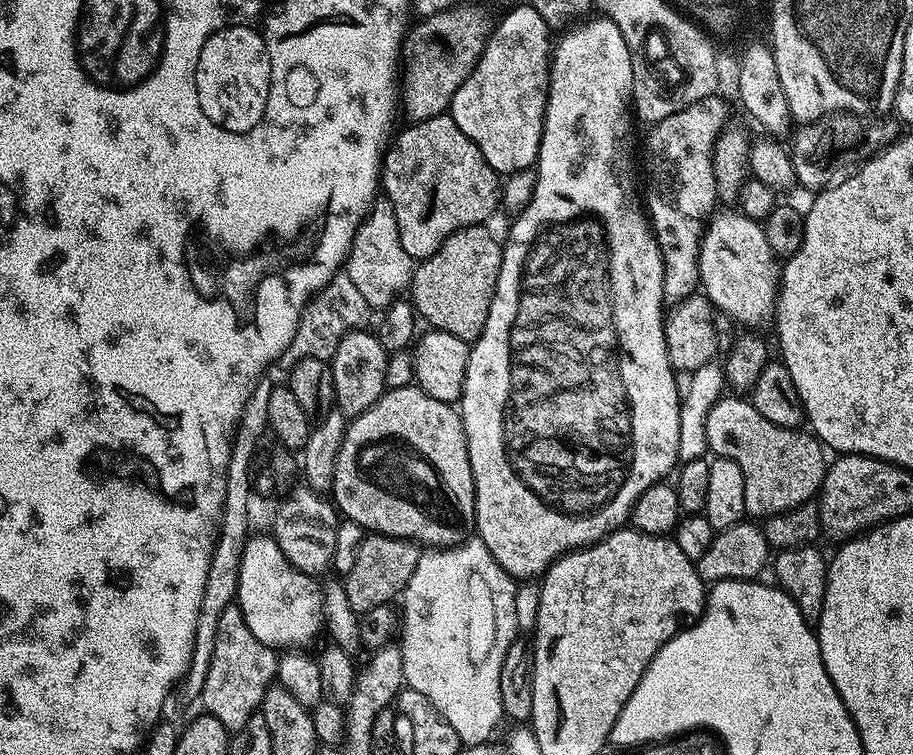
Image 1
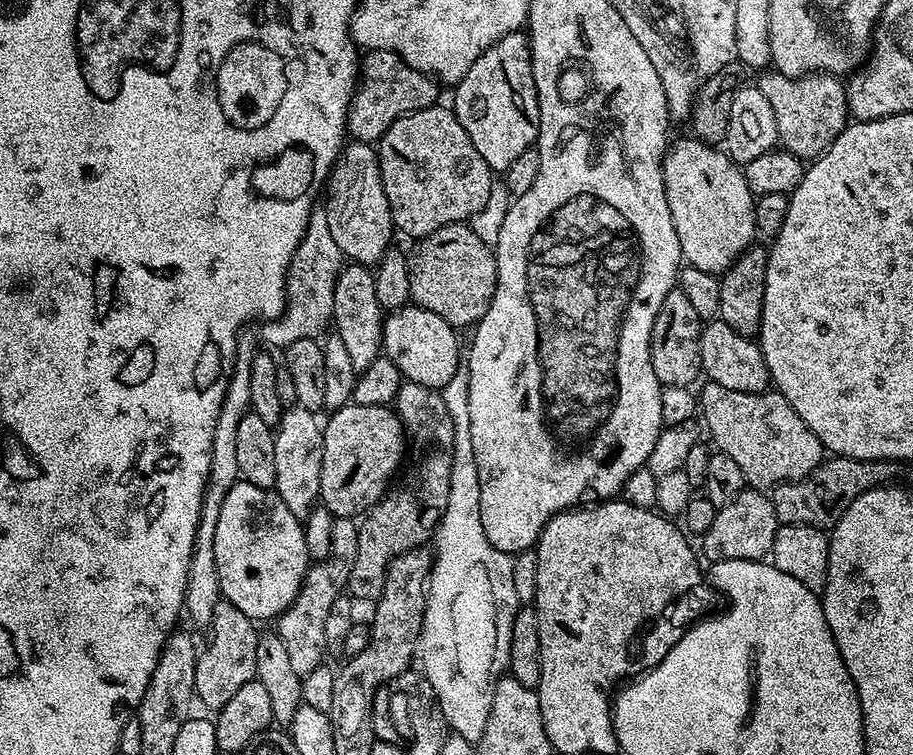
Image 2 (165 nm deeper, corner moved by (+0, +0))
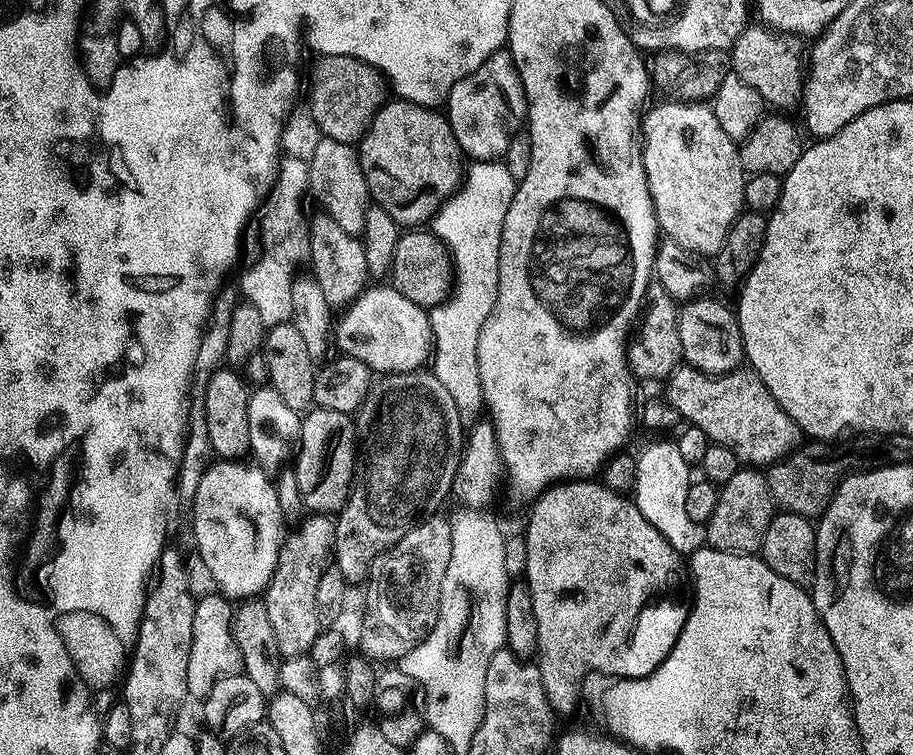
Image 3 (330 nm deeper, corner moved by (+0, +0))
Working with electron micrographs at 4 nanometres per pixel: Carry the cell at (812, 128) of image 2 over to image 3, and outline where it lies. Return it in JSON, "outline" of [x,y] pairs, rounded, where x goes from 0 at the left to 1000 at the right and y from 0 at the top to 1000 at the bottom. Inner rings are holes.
{"outline":[[[832,29],[826,32],[816,36],[815,44],[802,57],[801,94],[813,103],[817,114],[826,114],[826,119],[835,125],[838,139],[848,138],[852,142],[849,144],[863,146],[859,143],[865,142],[871,132],[873,136],[878,127],[878,107],[883,99],[878,89],[878,75],[883,64],[876,60],[880,58],[877,49],[871,45],[852,42]]]}

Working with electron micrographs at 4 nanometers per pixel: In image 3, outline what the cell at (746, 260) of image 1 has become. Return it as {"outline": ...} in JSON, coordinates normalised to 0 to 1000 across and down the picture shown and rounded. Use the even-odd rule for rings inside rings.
{"outline":[[[732,130],[728,138],[719,138],[714,144],[711,142],[703,154],[703,200],[705,204],[705,225],[708,228],[708,241],[712,252],[712,262],[714,272],[719,279],[719,295],[722,306],[726,309],[731,317],[743,321],[743,326],[751,326],[751,331],[762,334],[766,339],[777,342],[783,340],[785,334],[791,331],[791,326],[795,321],[795,310],[800,305],[800,299],[807,289],[809,289],[815,275],[815,240],[817,229],[813,215],[811,213],[811,197],[807,187],[800,183],[800,177],[795,177],[795,172],[791,172],[791,167],[786,167],[786,156],[782,156],[779,142],[771,135],[750,135],[745,131]]]}

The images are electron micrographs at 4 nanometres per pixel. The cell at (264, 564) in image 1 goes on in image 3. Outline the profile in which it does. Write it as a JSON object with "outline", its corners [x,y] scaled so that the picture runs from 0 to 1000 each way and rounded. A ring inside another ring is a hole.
{"outline":[[[241,607],[229,613],[221,636],[217,638],[217,654],[212,654],[208,669],[210,710],[215,714],[219,742],[225,755],[232,762],[233,771],[241,777],[238,780],[251,792],[280,792],[288,785],[300,760],[300,750],[304,750],[307,721],[313,709],[313,687],[306,674],[299,632],[284,615],[267,612],[263,607]]]}

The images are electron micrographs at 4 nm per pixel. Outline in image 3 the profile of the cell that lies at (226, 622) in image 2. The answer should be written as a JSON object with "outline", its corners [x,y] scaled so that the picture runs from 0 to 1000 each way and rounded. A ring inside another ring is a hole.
{"outline":[[[244,787],[235,788],[220,788],[212,803],[212,840],[208,845],[208,877],[204,877],[204,909],[210,925],[228,922],[234,903],[267,889],[265,866],[261,866],[261,850],[256,850],[254,838],[255,796]]]}

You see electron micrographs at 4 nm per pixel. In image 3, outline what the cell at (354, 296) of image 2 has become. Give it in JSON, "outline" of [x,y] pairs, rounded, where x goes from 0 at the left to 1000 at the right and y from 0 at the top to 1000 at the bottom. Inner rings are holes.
{"outline":[[[347,279],[346,287],[337,291],[337,339],[342,344],[341,364],[346,367],[348,379],[353,379],[353,389],[357,389],[357,400],[365,405],[383,403],[404,375],[401,352],[401,331],[394,313],[384,313],[361,289],[359,282]]]}

